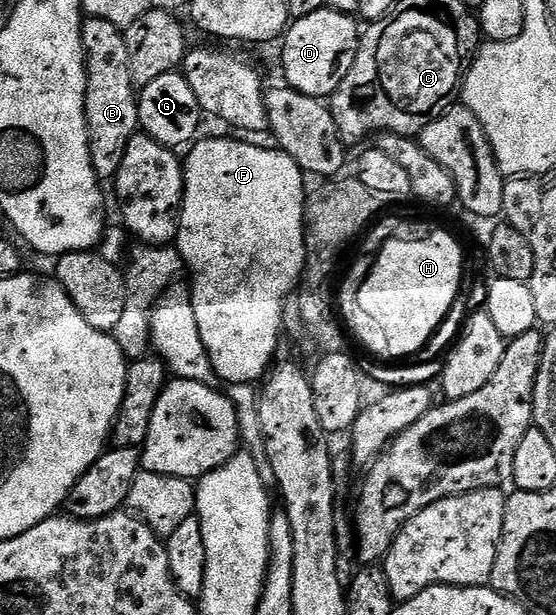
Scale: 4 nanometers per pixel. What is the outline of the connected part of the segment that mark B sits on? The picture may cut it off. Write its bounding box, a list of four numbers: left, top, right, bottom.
[81,16,139,179]

